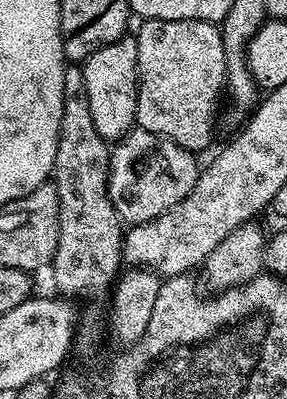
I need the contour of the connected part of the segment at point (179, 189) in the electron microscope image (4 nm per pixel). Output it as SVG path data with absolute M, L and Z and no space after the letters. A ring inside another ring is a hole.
M134 128L108 155L108 199L125 223L149 222L174 208L194 188L198 165L191 153L161 134Z

